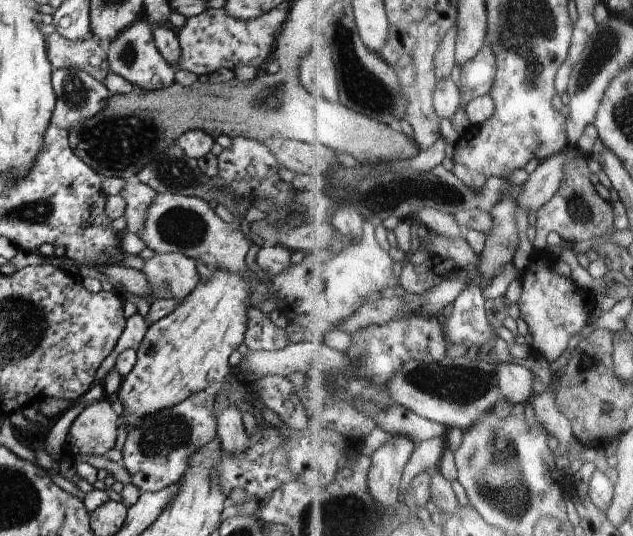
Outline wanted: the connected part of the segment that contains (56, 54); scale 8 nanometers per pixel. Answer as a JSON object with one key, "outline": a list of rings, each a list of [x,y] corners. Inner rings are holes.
{"outline":[[[56,30],[46,36],[46,49],[53,71],[61,67],[79,67],[85,72],[88,72],[93,78],[96,78],[97,81],[101,81],[104,84],[104,78],[110,71],[108,56],[107,53],[101,49],[101,46],[93,40],[93,36],[87,39],[72,41],[71,39],[66,39]]]}

